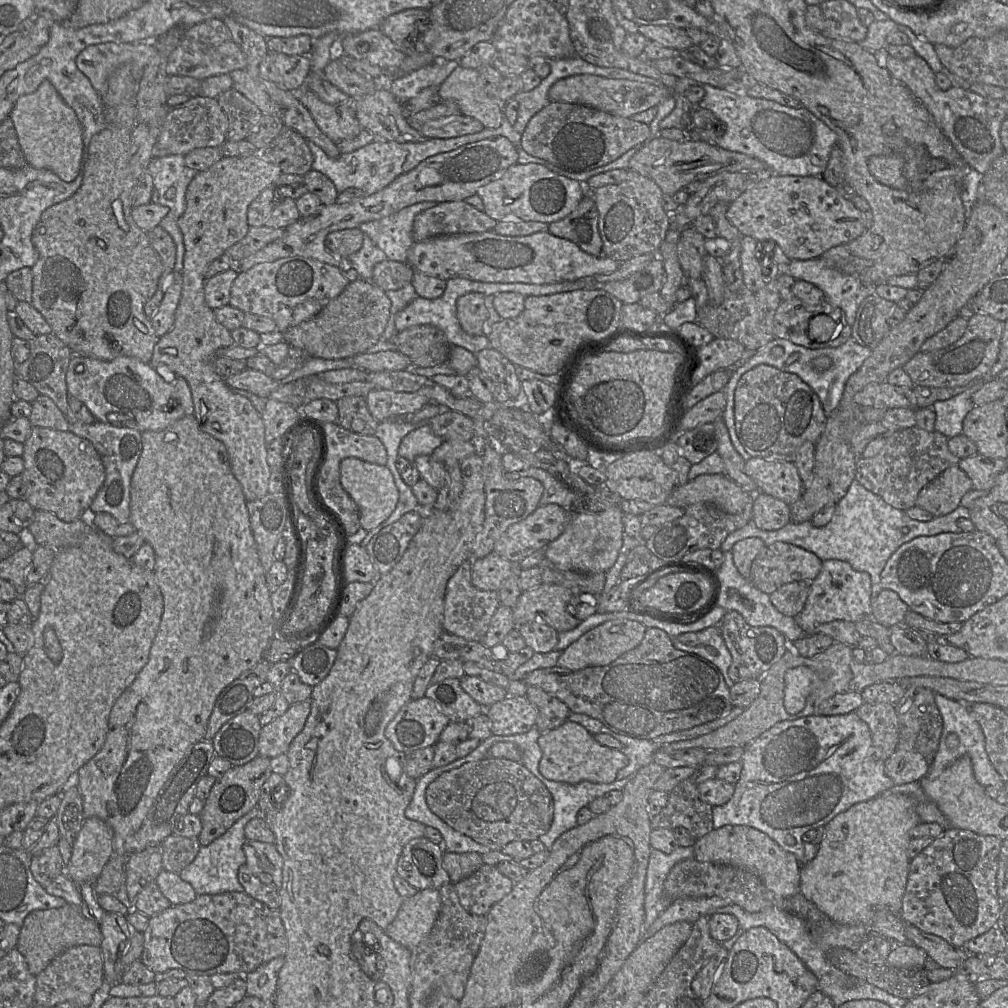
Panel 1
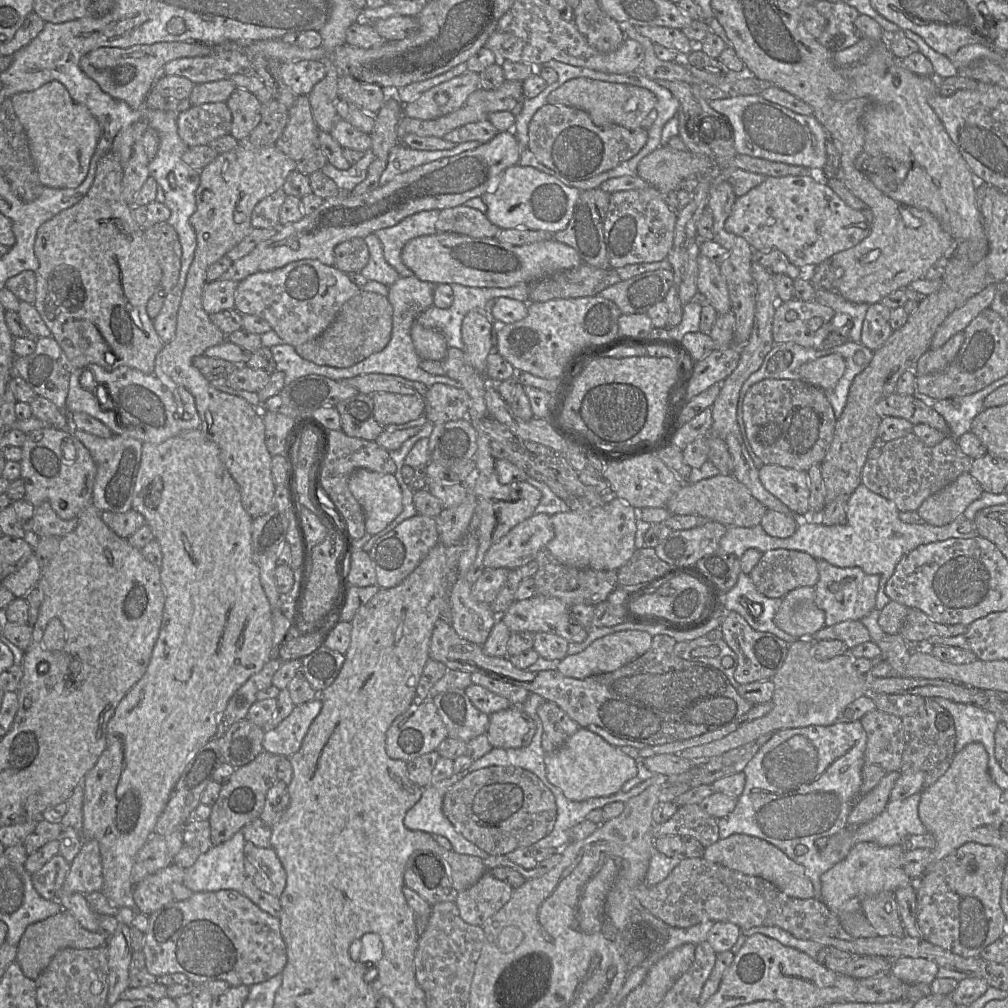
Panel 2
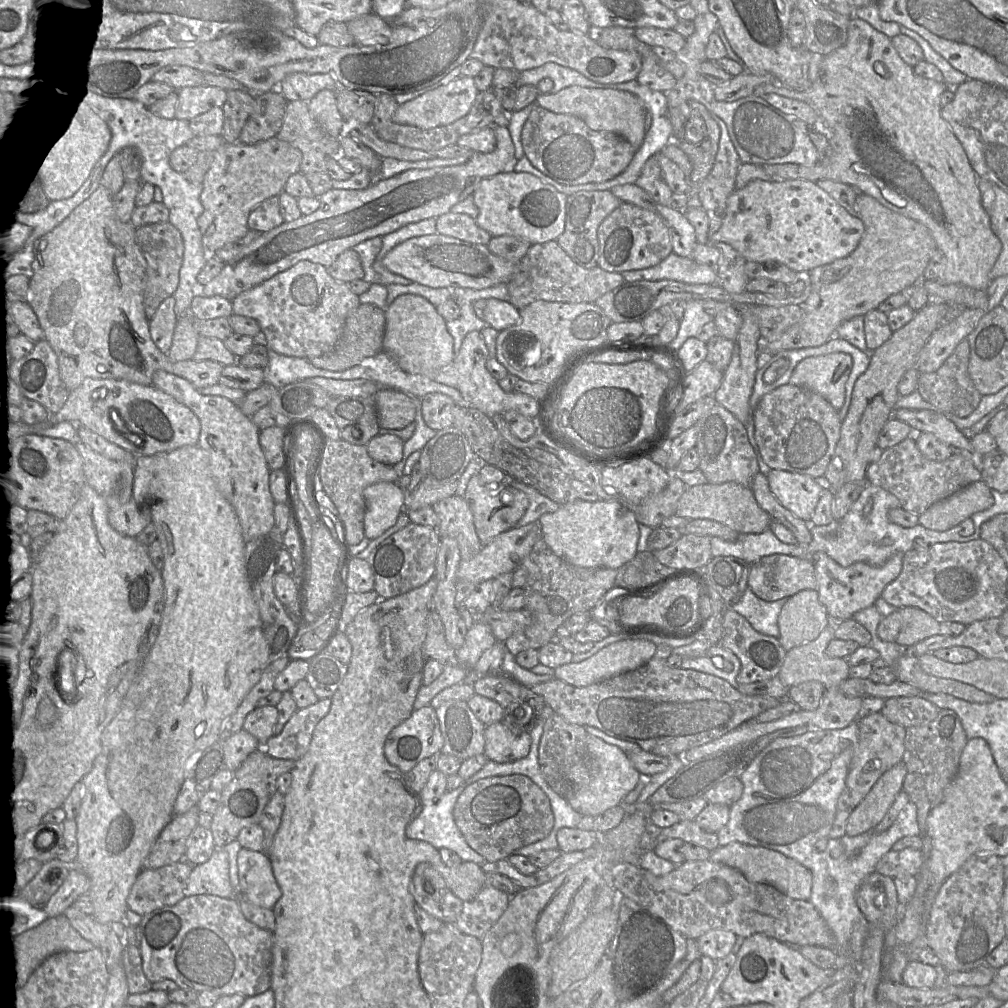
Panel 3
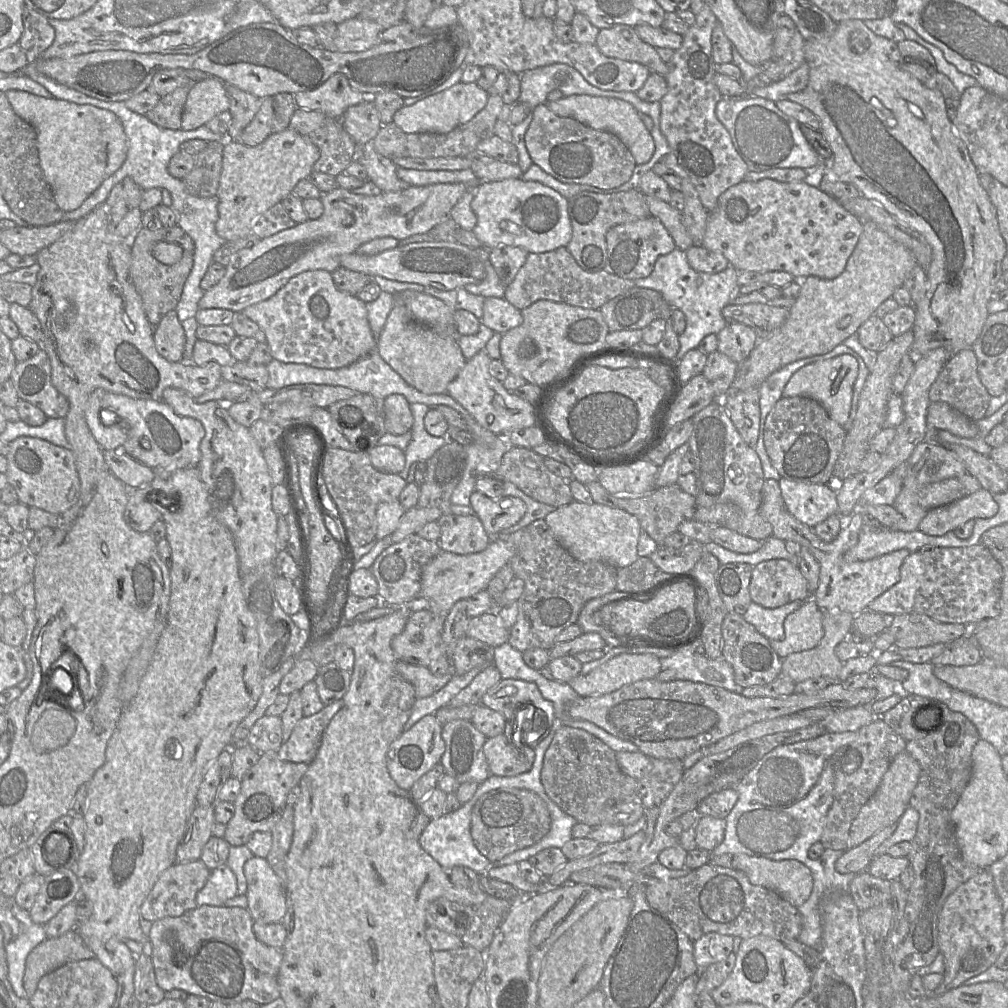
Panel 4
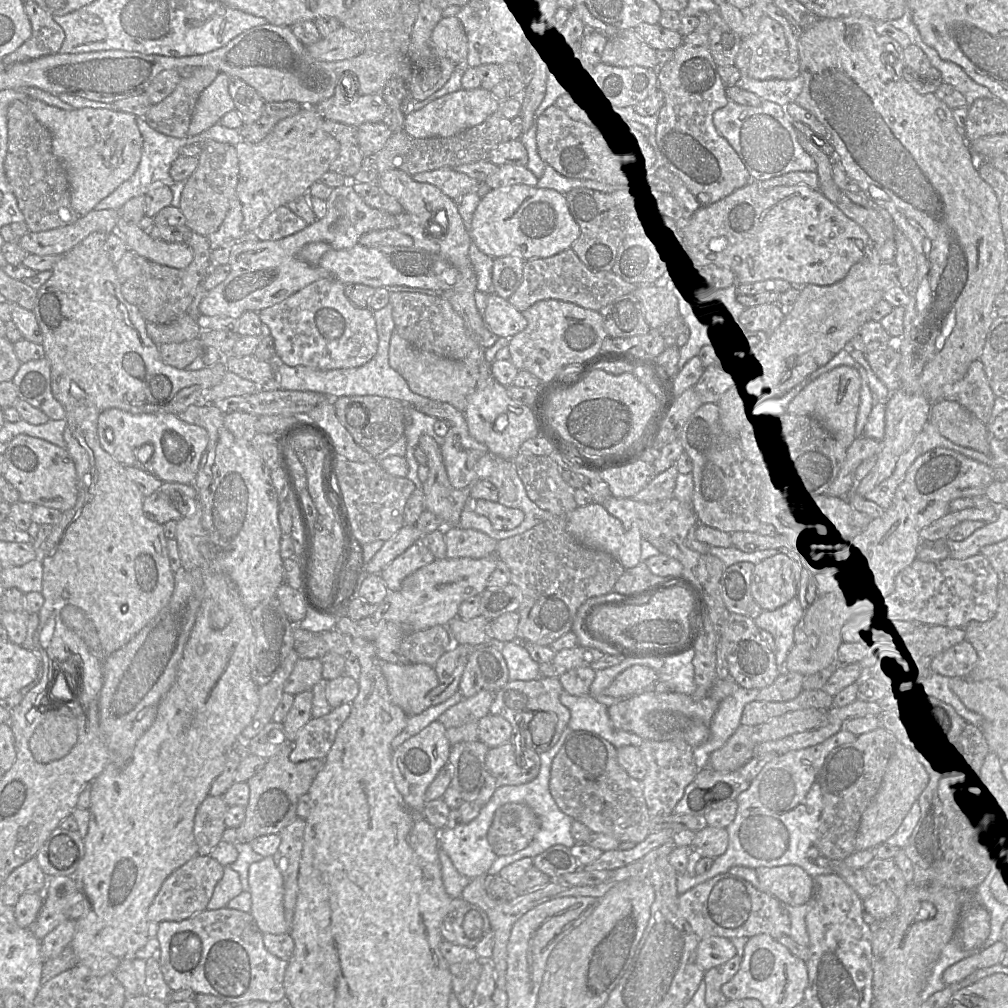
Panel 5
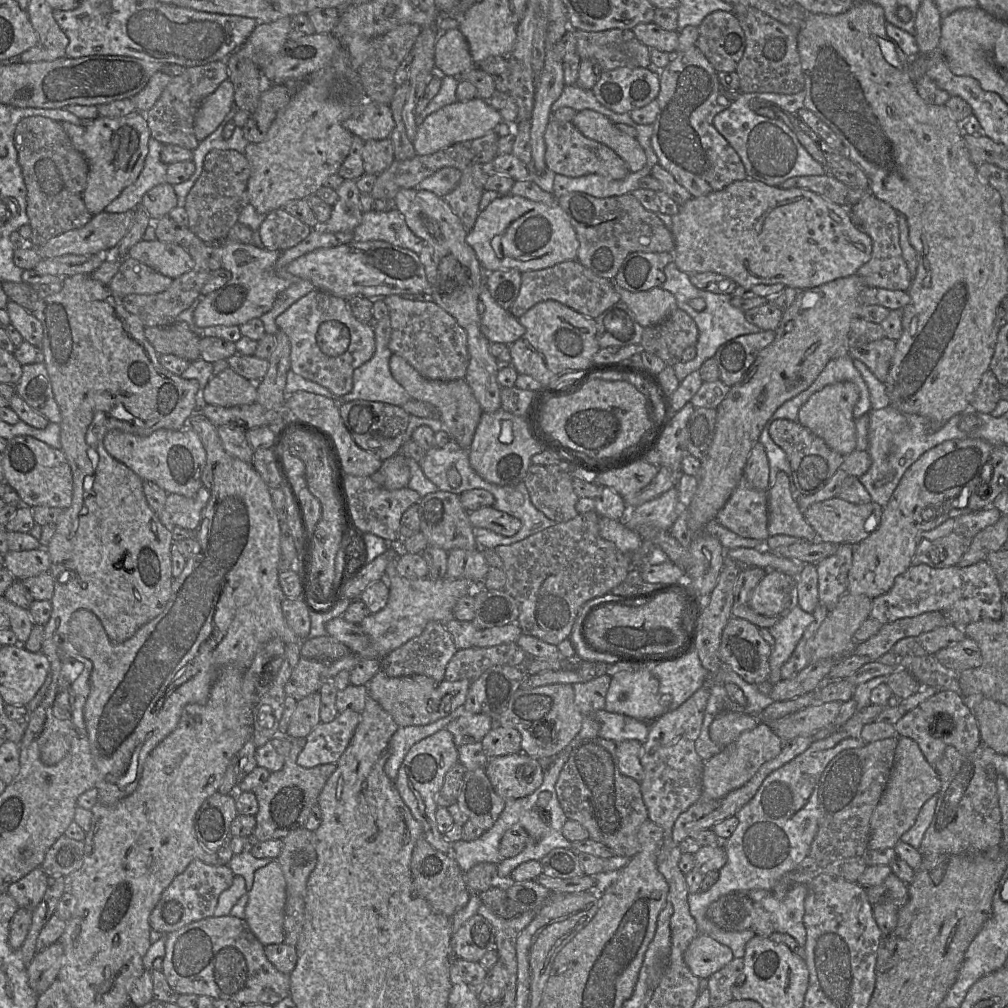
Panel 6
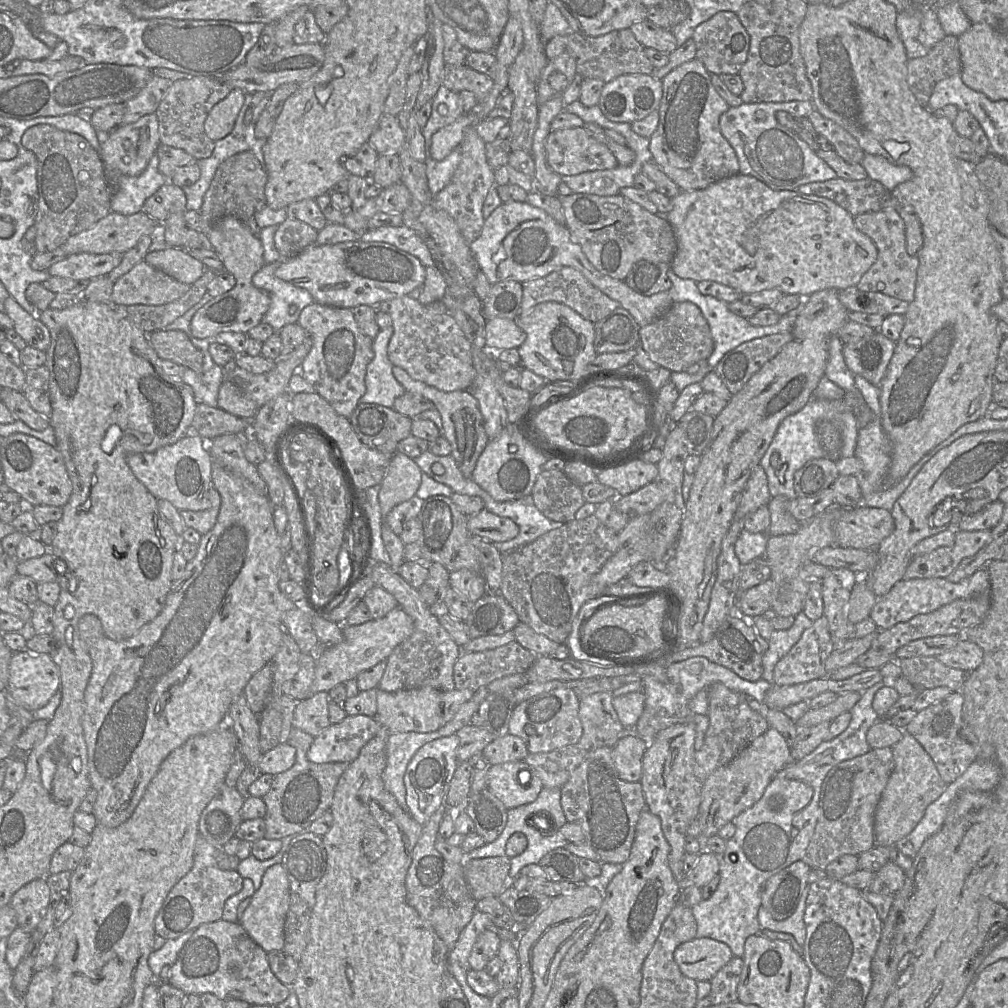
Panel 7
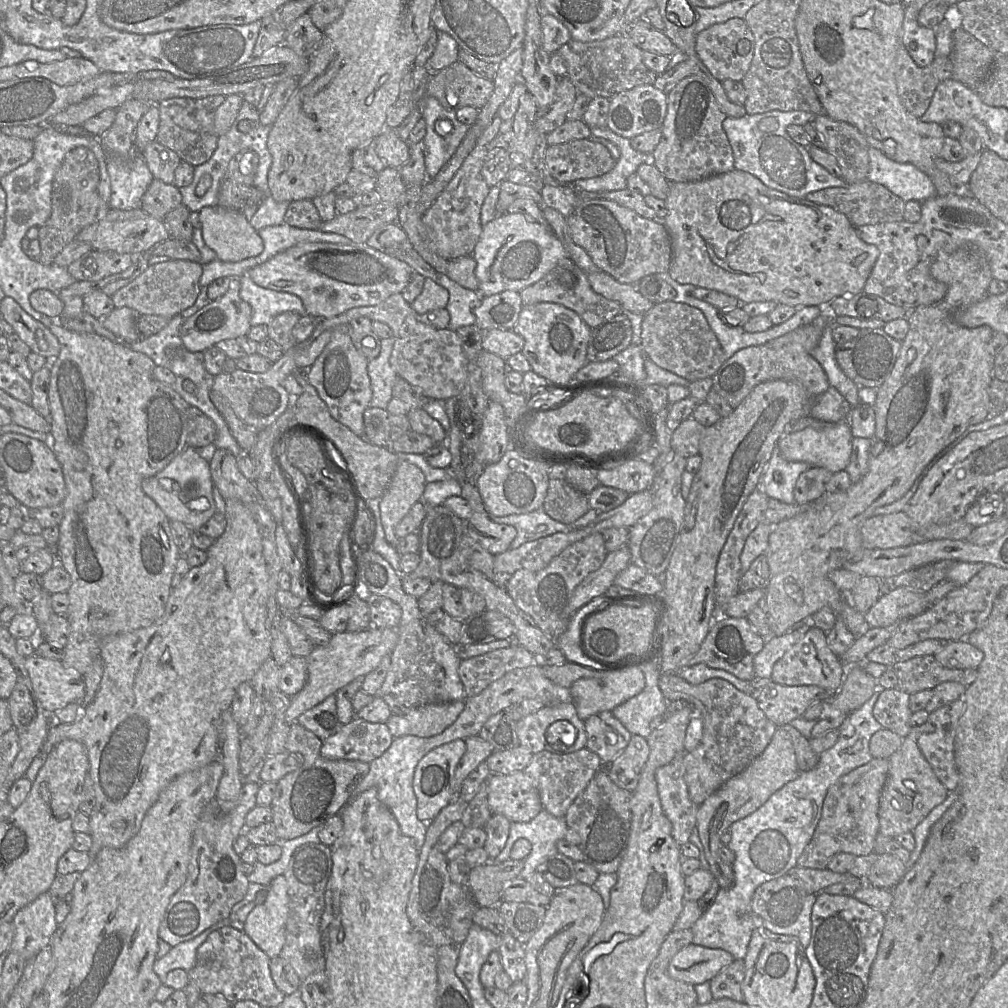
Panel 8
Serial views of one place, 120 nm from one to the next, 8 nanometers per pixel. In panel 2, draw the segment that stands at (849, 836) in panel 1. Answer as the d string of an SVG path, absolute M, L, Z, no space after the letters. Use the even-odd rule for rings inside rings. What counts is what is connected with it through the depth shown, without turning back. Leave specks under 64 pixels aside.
M872 842L856 844L848 855L821 877L820 899L833 912L851 898L865 898L886 891L895 891L913 882L902 868L905 851L901 845L882 847Z

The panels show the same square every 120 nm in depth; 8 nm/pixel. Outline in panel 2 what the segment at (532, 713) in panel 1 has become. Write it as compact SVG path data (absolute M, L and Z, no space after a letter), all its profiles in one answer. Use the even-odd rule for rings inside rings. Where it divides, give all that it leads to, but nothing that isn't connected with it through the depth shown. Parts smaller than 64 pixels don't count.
M510 706L489 716L487 736L493 748L527 747L535 732L534 721L521 708Z

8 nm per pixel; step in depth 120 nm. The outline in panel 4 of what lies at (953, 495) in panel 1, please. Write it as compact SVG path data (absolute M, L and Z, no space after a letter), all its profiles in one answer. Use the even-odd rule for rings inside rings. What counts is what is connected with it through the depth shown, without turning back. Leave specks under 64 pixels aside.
M984 488L945 506L927 511L919 529L928 535L942 536L971 519L991 518L998 512L993 494Z

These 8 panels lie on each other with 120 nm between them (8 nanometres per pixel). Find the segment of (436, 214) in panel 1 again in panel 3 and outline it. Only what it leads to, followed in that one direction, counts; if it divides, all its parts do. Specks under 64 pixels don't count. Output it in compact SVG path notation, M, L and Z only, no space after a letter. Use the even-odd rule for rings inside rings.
M453 212L441 216L439 234L483 245L488 245L493 238L477 224L476 219L464 213Z

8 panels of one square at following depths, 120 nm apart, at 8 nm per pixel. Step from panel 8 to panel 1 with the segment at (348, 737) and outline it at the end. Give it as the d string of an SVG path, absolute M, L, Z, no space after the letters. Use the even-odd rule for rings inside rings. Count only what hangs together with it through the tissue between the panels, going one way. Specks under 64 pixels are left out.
M309 699L290 705L283 715L263 725L259 733L259 755L273 758L286 754L293 739L302 731L310 711Z

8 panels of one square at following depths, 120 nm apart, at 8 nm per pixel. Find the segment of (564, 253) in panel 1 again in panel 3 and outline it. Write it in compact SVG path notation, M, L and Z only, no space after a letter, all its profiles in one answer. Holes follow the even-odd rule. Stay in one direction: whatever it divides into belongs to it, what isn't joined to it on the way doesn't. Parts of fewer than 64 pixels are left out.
M444 234L411 238L382 259L384 267L395 274L433 288L466 287L484 289L508 283L515 273L515 266L493 254L487 245L461 240Z

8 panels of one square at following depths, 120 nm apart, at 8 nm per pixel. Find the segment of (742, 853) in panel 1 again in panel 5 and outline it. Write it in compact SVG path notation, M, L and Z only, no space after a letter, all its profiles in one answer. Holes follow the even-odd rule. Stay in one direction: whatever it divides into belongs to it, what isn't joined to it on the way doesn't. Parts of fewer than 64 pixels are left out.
M800 866L759 867L755 870L762 891L774 896L784 905L803 905L813 895L814 878Z

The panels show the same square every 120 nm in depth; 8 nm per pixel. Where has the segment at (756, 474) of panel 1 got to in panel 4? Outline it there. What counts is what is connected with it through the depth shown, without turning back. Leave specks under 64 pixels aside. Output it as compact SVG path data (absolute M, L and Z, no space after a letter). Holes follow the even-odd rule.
M781 477L778 483L788 512L809 527L814 528L829 516L838 514L835 482L832 486Z

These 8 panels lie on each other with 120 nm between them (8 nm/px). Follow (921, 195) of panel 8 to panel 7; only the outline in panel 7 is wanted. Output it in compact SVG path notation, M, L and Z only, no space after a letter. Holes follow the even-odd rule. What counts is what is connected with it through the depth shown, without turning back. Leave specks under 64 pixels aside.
M865 153L861 164L868 178L879 181L889 191L913 177L911 168L895 165L882 156Z

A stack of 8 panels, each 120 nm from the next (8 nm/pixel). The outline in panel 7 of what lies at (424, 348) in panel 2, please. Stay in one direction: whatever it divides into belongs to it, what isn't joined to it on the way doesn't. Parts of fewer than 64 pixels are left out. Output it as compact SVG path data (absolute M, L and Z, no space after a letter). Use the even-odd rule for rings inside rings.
M395 365L392 368L392 372L396 380L407 392L420 394L433 402L441 415L442 435L451 445L451 455L463 476L472 479L476 462L489 441L477 399L469 389L445 392L421 381L414 380L404 369Z

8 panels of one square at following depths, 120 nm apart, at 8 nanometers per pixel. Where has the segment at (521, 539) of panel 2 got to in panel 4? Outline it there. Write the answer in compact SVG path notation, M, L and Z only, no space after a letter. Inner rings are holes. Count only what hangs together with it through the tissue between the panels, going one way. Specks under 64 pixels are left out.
M502 539L491 540L486 549L479 553L458 555L440 551L422 570L421 590L418 601L433 613L445 616L453 605L461 599L469 599L487 588L494 575L510 563L514 547Z

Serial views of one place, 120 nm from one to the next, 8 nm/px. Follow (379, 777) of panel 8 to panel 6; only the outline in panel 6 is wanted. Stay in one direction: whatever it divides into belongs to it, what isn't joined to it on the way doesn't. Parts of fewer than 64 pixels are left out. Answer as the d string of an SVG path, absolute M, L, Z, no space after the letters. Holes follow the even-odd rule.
M448 715L425 726L399 727L390 741L389 757L384 766L386 775L395 783L399 768L411 747L424 738L444 729L451 719L452 715Z

